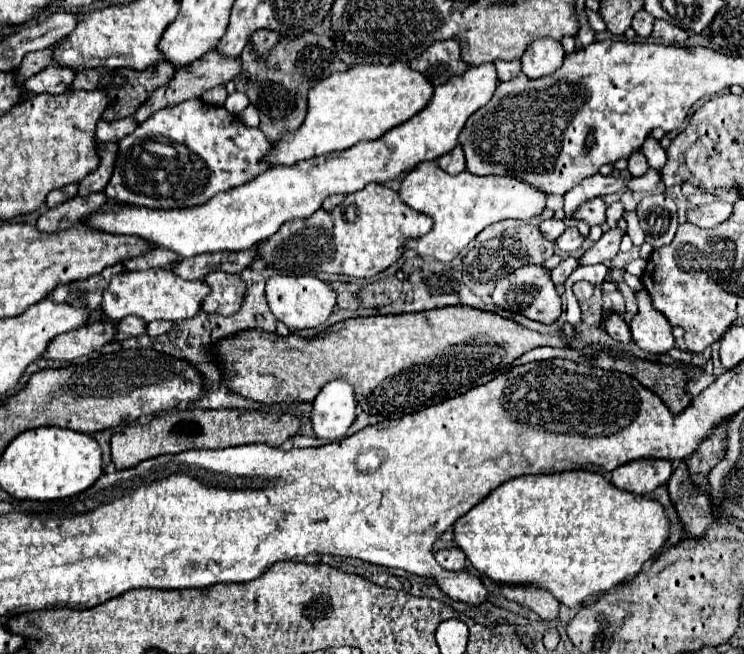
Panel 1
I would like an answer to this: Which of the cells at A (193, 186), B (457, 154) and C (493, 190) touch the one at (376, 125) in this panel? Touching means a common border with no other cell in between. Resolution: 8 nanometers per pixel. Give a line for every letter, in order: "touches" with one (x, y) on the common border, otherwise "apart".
A: touches (266, 156)
B: apart
C: apart

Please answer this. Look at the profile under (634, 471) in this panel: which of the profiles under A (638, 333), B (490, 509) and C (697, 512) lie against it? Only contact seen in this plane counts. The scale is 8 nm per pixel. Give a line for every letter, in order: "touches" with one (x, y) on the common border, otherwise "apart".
A: apart
B: touches (624, 490)
C: touches (671, 475)

